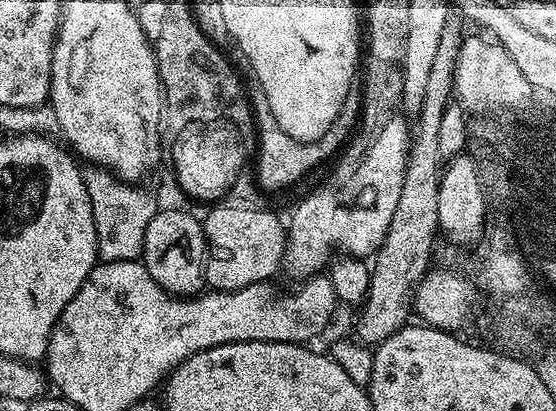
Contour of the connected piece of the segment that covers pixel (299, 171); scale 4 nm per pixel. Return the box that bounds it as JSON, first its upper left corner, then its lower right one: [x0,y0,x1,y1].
[241,67,361,192]

